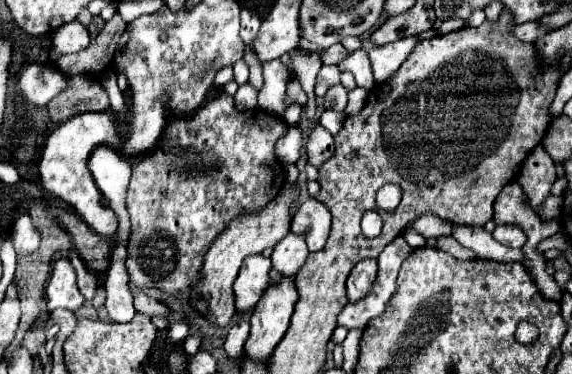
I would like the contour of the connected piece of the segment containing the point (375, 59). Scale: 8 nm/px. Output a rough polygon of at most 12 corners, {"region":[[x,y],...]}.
{"region":[[435,29],[369,52],[375,82],[385,82]]}

